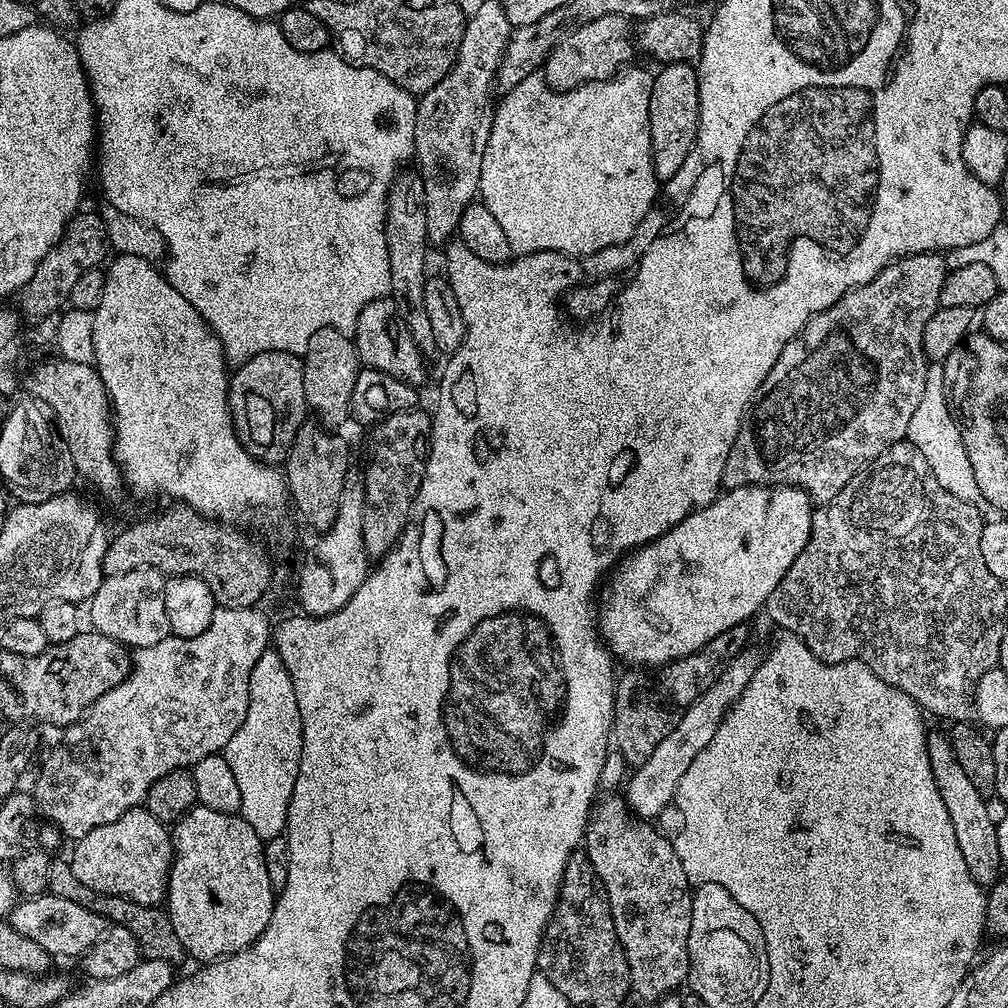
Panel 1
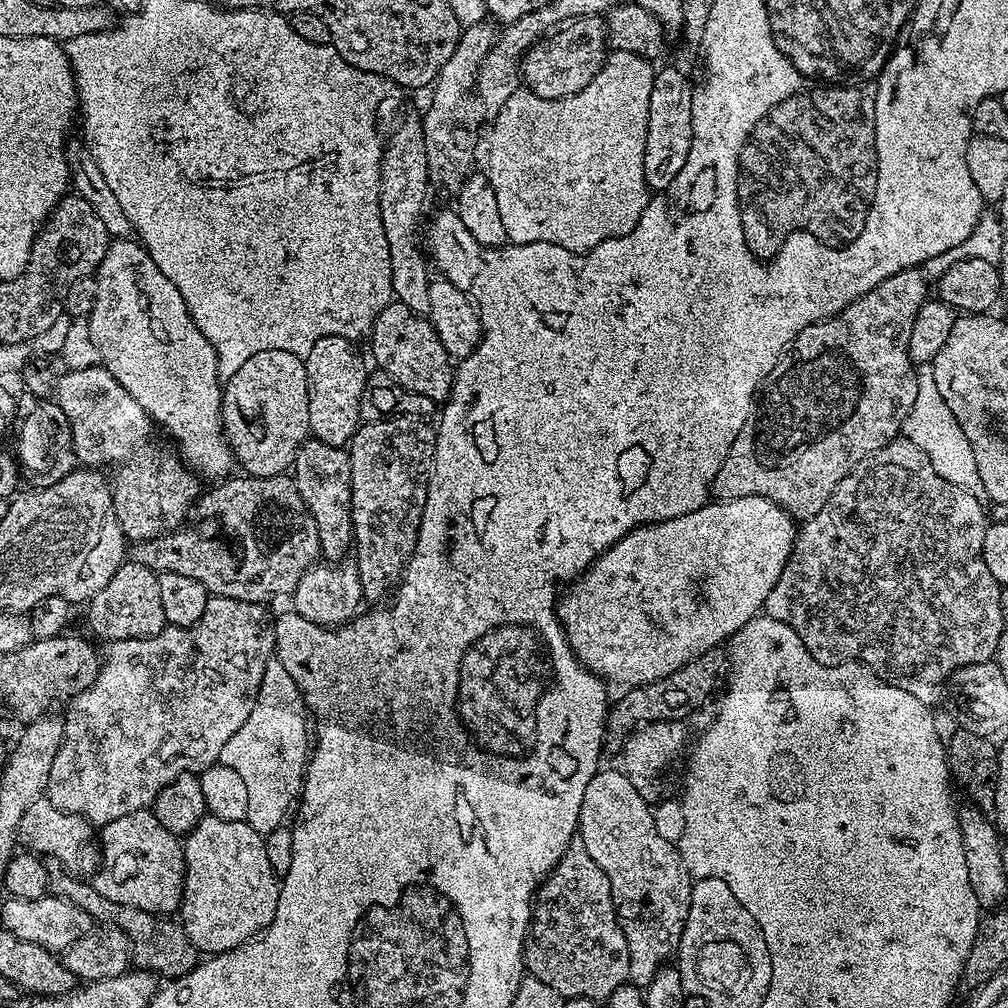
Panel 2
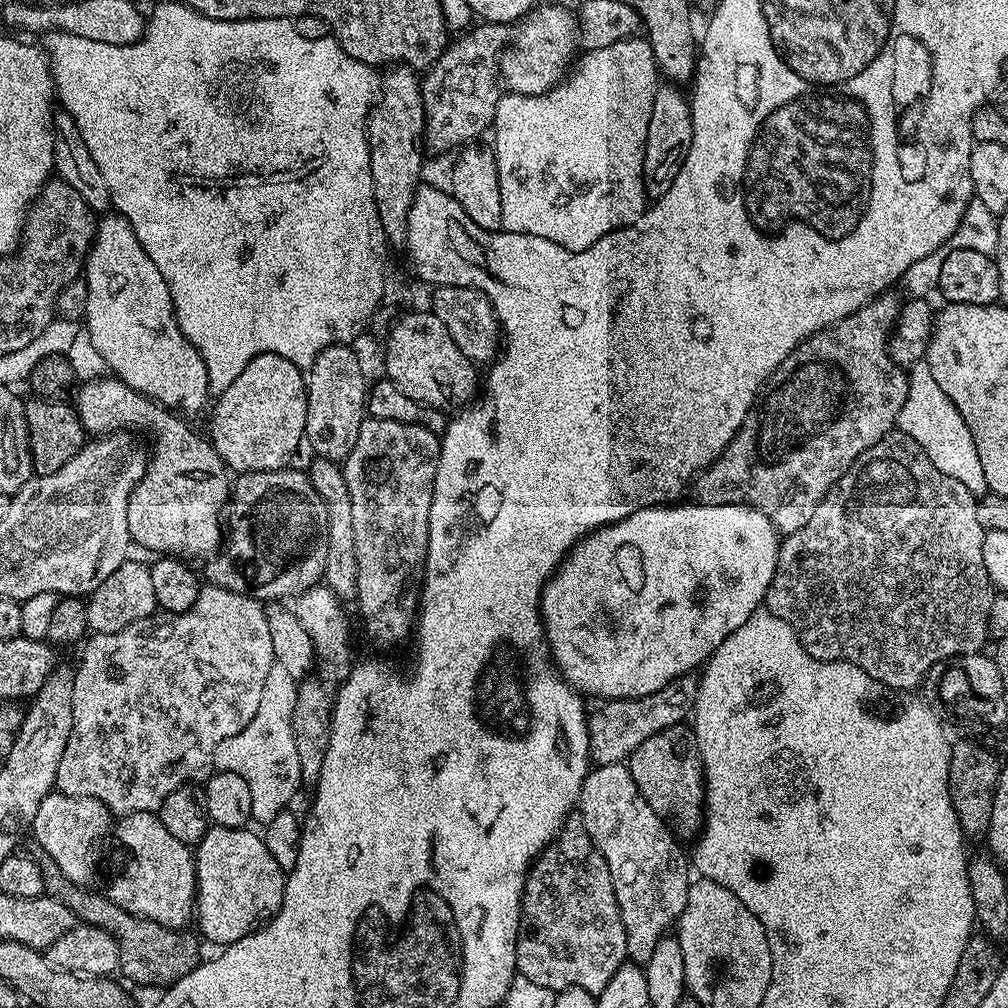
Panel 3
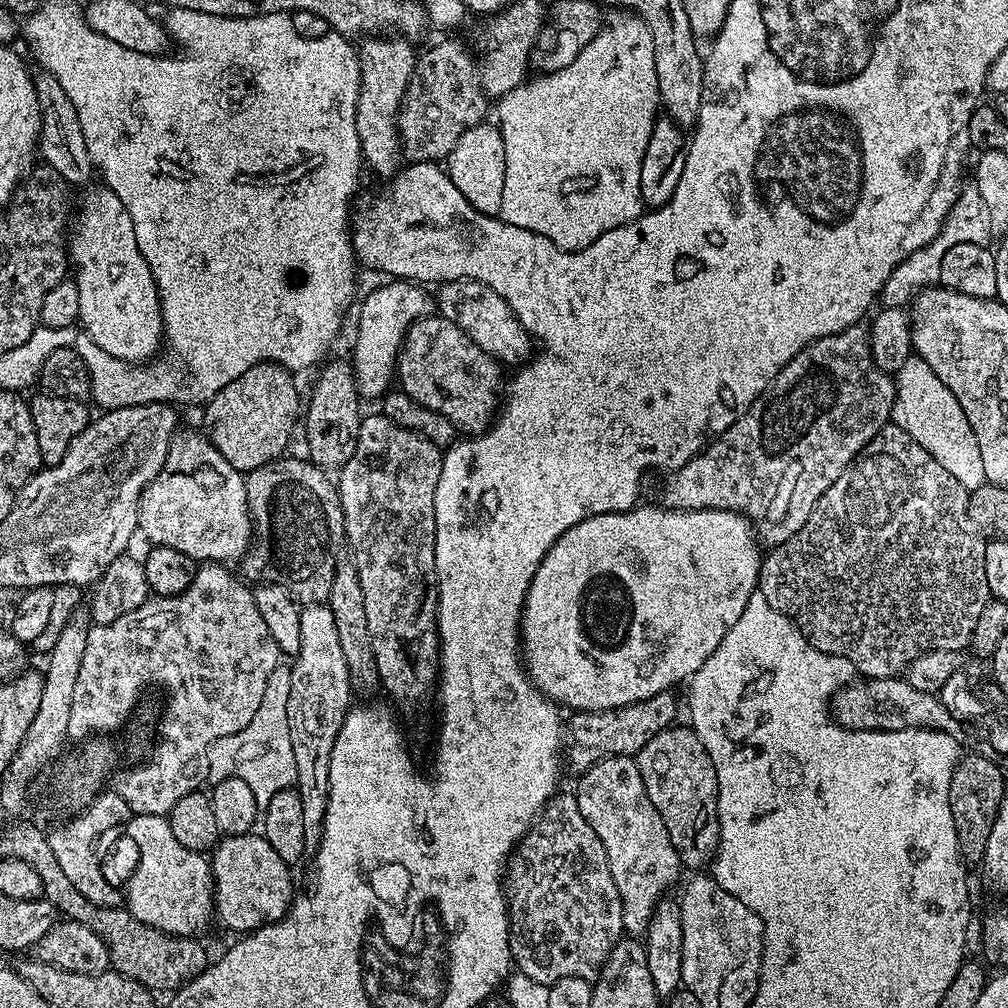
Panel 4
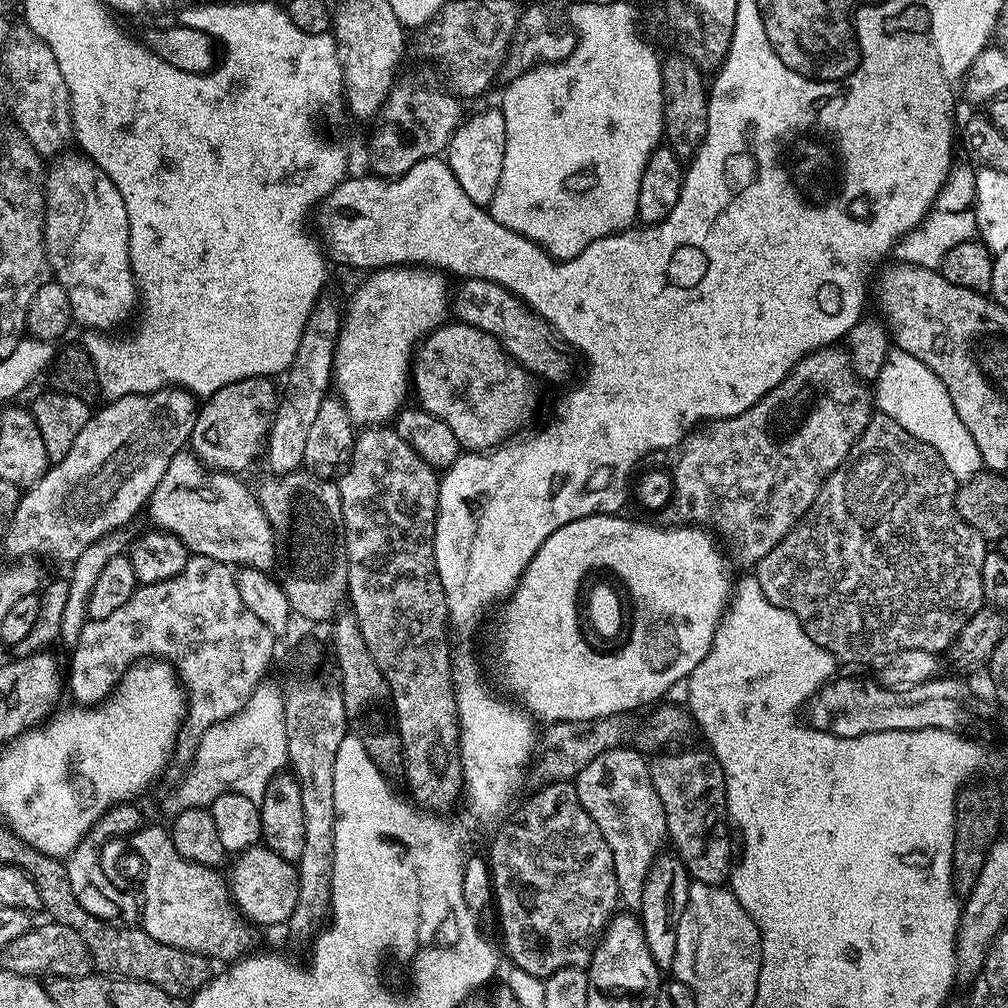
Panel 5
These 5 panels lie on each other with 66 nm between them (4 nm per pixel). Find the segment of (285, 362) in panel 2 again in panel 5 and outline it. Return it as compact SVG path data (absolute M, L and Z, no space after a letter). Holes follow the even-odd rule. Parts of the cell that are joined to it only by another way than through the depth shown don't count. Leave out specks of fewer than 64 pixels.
M262 375L242 378L222 386L199 405L190 448L209 469L244 474L259 456L261 459L278 403L278 388L271 383L275 384Z

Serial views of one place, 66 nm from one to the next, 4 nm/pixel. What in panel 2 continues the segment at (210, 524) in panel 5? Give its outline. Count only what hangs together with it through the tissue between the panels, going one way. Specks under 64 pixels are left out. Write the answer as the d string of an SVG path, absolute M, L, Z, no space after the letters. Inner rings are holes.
M102 366L65 371L62 379L56 383L54 403L62 410L62 414L66 414L77 461L92 470L100 470L103 464L112 467L110 487L114 514L118 518L118 526L122 526L129 541L154 540L165 532L181 527L187 521L184 519L188 516L188 504L194 503L201 495L201 481L173 453L172 457L166 449L152 445L154 425L151 416L146 414L146 410L142 410L142 406L138 406L138 402L134 402L134 398L130 398L130 394L126 394L126 390L122 390L114 374L110 374Z

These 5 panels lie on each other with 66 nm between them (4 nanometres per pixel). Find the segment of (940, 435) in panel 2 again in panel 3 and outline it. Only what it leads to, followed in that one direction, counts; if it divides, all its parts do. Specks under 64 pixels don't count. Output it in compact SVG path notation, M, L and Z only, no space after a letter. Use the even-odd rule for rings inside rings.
M926 362L913 364L907 369L907 373L906 402L902 402L902 410L898 410L896 428L914 438L926 458L930 458L930 462L934 462L935 468L942 470L942 474L962 482L962 486L966 486L966 490L970 490L977 498L985 495L988 492L988 483L982 470L982 462L978 459L978 446L974 446L970 426L966 426L962 414L958 414L958 406L954 406L946 390L938 386L932 367Z

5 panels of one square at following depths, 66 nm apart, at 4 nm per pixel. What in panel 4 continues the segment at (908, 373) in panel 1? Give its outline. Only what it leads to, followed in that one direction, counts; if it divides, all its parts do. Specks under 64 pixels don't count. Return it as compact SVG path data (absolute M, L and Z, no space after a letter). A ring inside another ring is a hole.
M853 326L842 330L838 334L830 334L826 338L818 338L813 344L808 344L801 352L789 362L785 368L772 379L768 389L755 400L730 427L715 437L697 456L686 466L675 469L671 473L672 481L668 484L668 489L664 492L663 503L667 507L677 509L682 512L701 512L702 510L718 510L719 512L738 512L748 519L752 525L755 535L761 545L769 549L777 548L786 538L794 538L802 526L806 526L806 518L814 510L818 498L826 494L826 490L834 482L838 482L838 474L846 470L846 466L852 461L867 444L882 430L885 424L889 423L892 415L892 402L896 396L896 382L889 373L883 372L872 360L872 346L868 339L868 328L864 326Z

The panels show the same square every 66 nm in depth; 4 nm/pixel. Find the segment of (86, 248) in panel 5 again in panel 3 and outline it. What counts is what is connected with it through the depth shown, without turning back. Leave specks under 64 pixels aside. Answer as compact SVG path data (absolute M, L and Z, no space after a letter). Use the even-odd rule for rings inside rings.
M104 214L99 217L92 247L84 260L82 278L86 282L86 314L83 319L86 335L90 347L98 350L104 360L107 371L135 392L141 392L169 410L200 412L204 403L206 408L210 400L206 362L182 334L174 314L170 286L166 286L166 278L158 274L158 266L154 266L152 256L146 254L142 242L138 242L125 216Z

